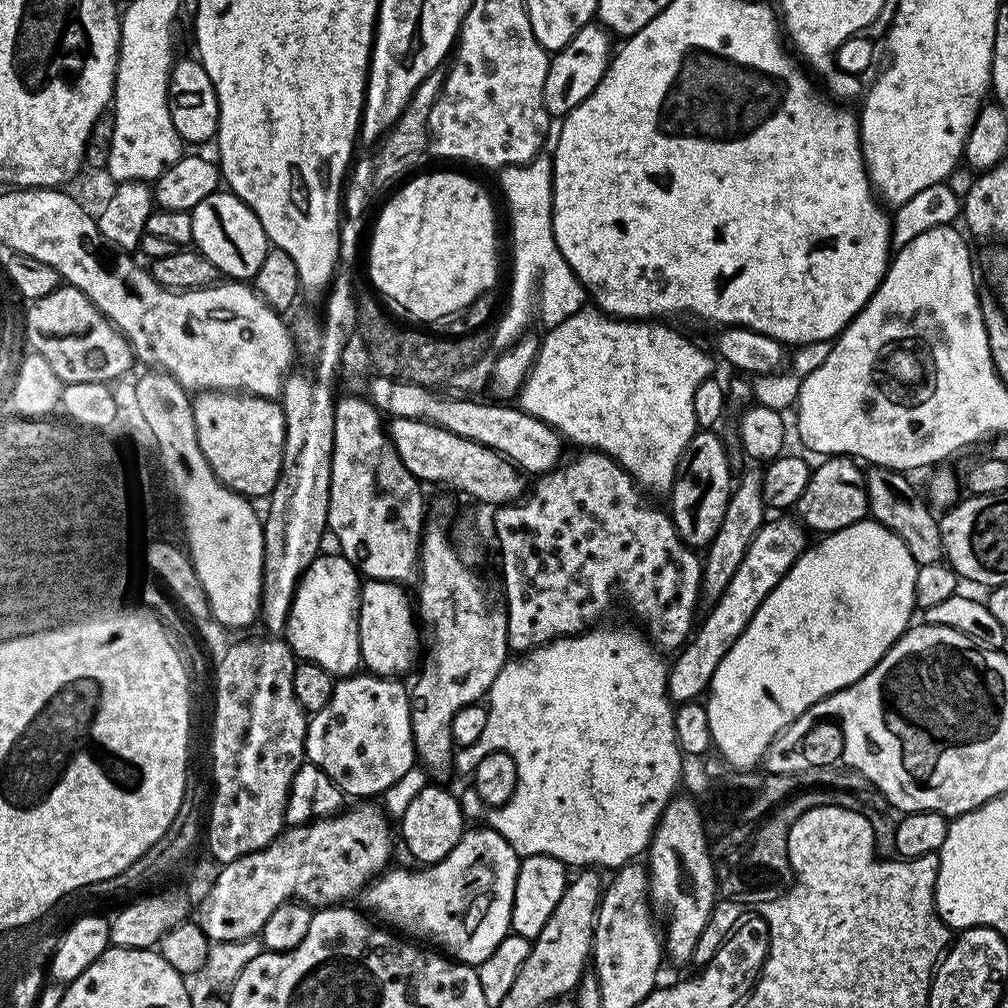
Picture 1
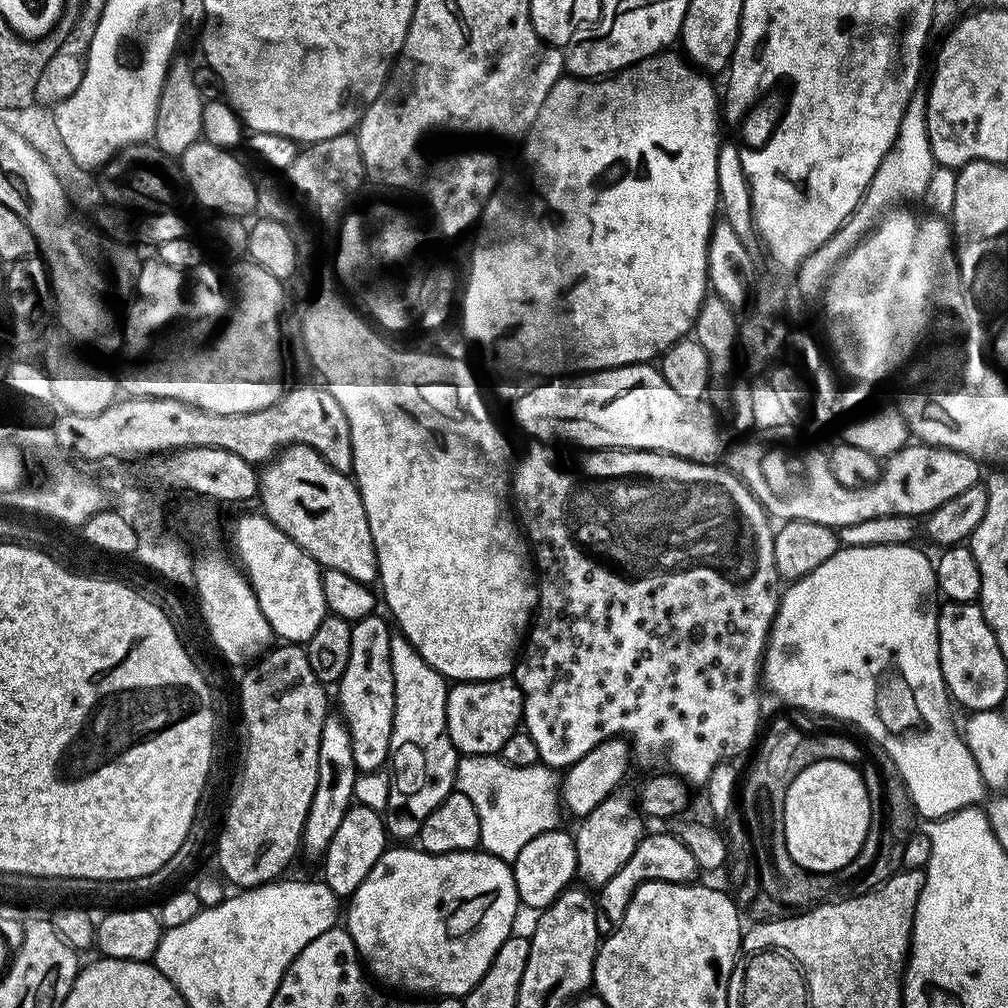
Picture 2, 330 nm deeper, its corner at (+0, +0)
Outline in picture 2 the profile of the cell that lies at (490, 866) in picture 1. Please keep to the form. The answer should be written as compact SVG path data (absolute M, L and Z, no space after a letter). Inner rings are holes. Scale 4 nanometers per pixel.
M389 846L384 849L382 858L378 858L378 862L374 862L374 870L370 870L370 874L366 874L362 886L358 886L358 890L354 890L354 894L347 901L346 927L350 938L354 942L357 952L360 953L360 959L366 965L367 971L377 981L379 981L378 979L385 980L386 983L393 984L396 988L409 988L412 994L431 994L436 998L463 998L479 982L482 974L486 974L490 962L494 962L494 954L498 954L498 946L502 946L502 942L506 942L506 938L513 935L512 923L516 920L516 908L521 907L521 902L520 895L516 892L516 879L512 873L512 864L483 850L426 852L416 846L413 848L408 848L412 846L396 847L400 848Z

